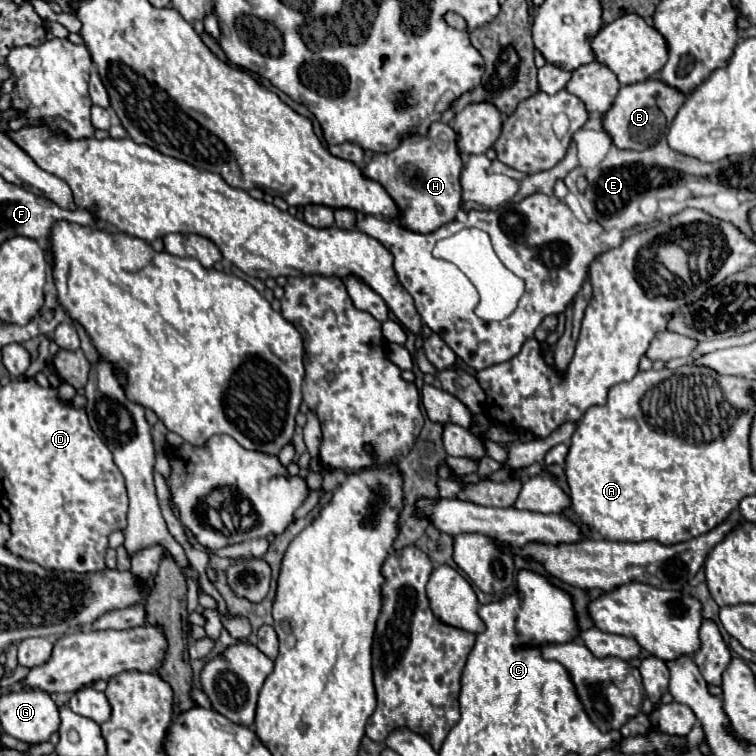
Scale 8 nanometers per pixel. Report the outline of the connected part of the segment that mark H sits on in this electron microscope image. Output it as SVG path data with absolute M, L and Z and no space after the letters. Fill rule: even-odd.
M433 122L427 136L407 136L401 144L385 154L375 154L365 166L363 174L389 192L401 212L401 224L413 228L413 232L433 232L447 222L451 222L461 208L461 156L455 144L455 132L443 124ZM407 172L413 172L411 176Z

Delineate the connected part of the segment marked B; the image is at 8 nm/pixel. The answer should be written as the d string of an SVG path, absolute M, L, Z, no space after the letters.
M645 80L641 84L621 86L613 106L603 116L603 130L611 136L613 144L621 150L645 150L665 140L669 124L677 114L677 108L685 102L685 94L661 84L659 80Z

